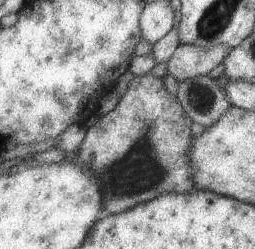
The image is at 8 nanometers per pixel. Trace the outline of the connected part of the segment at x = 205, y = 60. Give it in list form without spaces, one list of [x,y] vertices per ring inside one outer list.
[[[181,44],[166,64],[166,73],[178,83],[186,78],[208,75],[228,56],[228,46],[220,44],[214,48],[199,48],[194,45]]]

